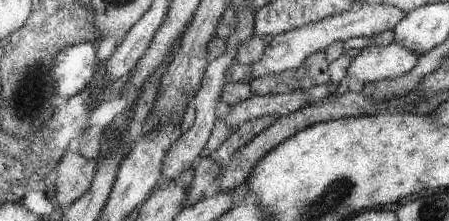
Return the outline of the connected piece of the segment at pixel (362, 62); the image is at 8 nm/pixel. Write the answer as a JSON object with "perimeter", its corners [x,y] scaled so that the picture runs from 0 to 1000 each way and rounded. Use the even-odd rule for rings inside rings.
{"perimeter":[[[891,199],[817,204],[784,262],[773,339],[808,371],[835,376],[906,335],[931,285],[933,249]]]}

